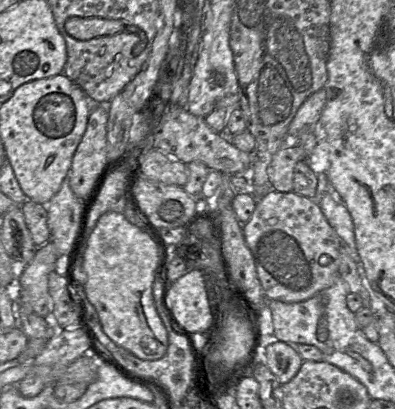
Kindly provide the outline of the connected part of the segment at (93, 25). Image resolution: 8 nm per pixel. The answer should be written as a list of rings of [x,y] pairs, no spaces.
[[[70,17],[66,20],[64,28],[66,33],[72,38],[86,41],[100,36],[130,33],[126,31],[126,25],[128,24],[119,20],[108,20],[96,17]]]

